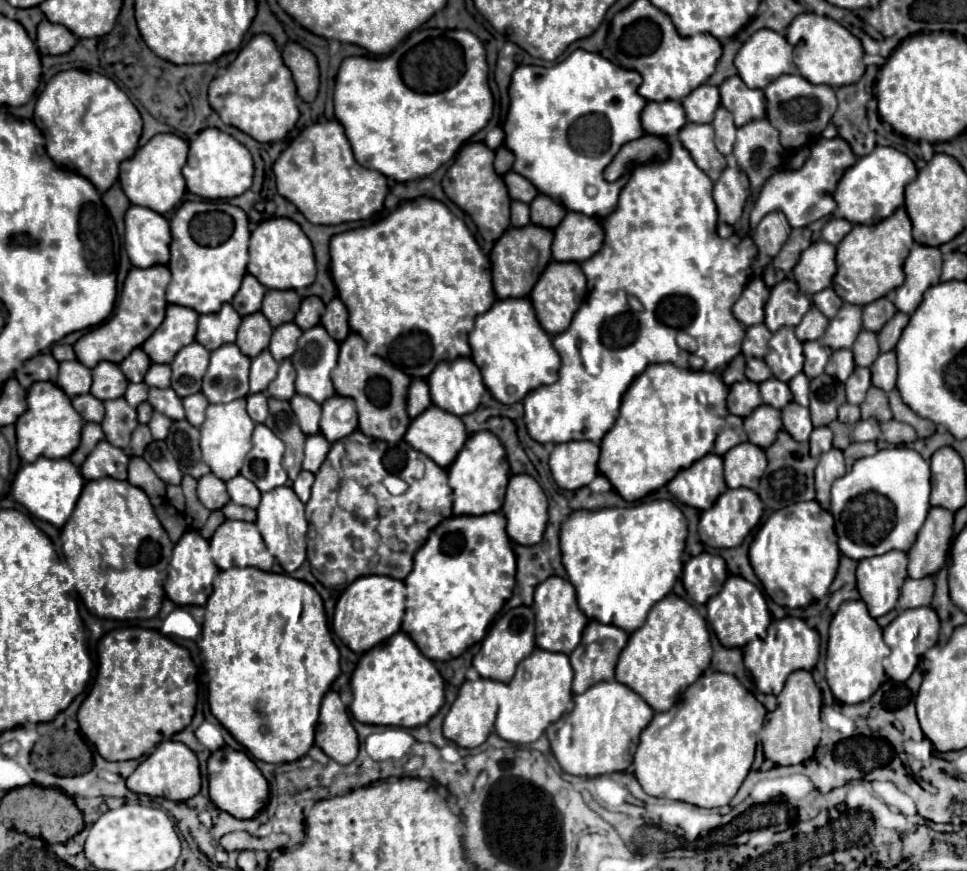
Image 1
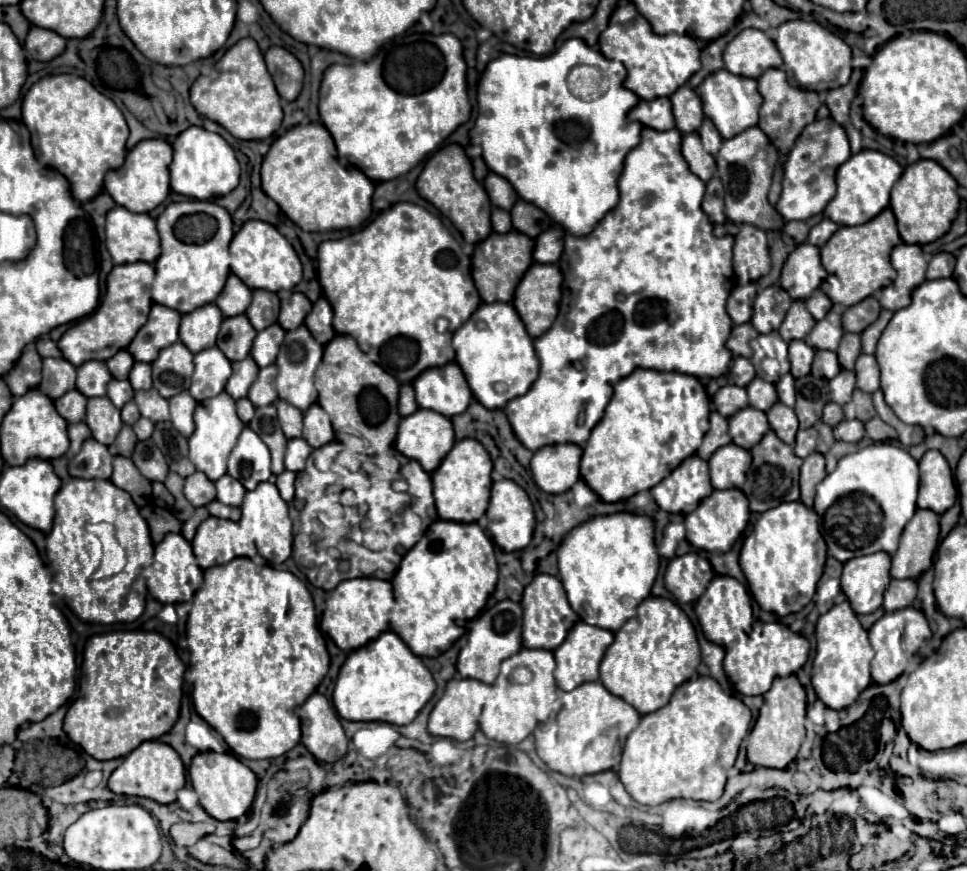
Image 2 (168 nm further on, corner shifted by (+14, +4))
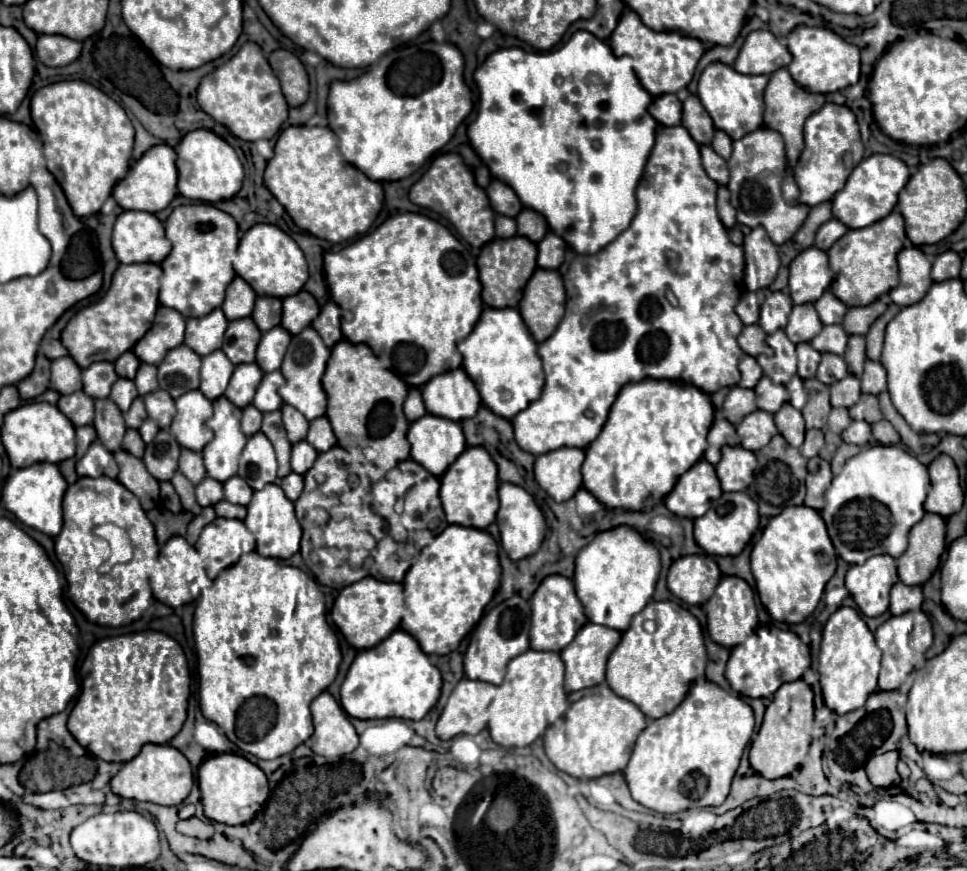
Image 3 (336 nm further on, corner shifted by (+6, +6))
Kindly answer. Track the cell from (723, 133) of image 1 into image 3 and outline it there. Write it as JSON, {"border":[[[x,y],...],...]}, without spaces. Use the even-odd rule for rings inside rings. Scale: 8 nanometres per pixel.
{"border":[[[718,129],[718,131],[714,133],[712,147],[714,147],[714,151],[716,151],[718,155],[722,155],[724,159],[728,159],[728,157],[730,157],[730,151],[732,151],[732,139],[730,139],[724,131]]]}

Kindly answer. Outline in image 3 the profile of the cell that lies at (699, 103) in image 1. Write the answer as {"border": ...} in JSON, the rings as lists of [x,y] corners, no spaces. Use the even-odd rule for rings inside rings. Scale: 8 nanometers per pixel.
{"border":[[[688,95],[684,99],[684,109],[682,109],[682,125],[690,131],[690,135],[694,137],[696,143],[706,143],[710,145],[710,139],[714,135],[714,123],[710,119],[710,115],[706,113],[706,109],[702,107],[698,95]]]}

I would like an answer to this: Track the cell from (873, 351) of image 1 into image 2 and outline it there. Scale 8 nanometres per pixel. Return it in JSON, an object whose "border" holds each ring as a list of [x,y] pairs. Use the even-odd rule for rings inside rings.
{"border":[[[844,333],[840,347],[838,347],[838,361],[842,365],[842,369],[854,369],[856,357],[860,355],[860,335],[856,333]]]}

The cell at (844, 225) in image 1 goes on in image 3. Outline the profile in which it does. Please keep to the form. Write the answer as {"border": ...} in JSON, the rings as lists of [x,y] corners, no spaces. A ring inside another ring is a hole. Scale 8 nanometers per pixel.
{"border":[[[830,219],[830,221],[826,221],[826,223],[818,229],[814,247],[822,249],[822,251],[828,251],[828,249],[832,247],[832,243],[834,243],[836,239],[840,239],[846,231],[848,231],[848,227],[846,227],[844,223],[840,223],[838,219]]]}

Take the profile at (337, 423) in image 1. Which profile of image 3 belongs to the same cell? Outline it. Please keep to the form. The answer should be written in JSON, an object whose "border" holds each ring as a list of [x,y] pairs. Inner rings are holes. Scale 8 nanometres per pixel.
{"border":[[[324,415],[318,417],[318,419],[314,419],[314,421],[310,421],[310,431],[308,431],[306,441],[308,441],[318,453],[328,451],[330,447],[336,445],[336,435],[334,435],[334,431],[332,431],[332,425],[330,425],[330,421],[328,421]]]}

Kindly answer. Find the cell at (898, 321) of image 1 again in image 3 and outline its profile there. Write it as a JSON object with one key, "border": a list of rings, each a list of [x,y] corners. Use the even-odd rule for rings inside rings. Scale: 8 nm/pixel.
{"border":[[[890,303],[888,309],[886,309],[886,313],[880,315],[880,317],[872,323],[870,331],[866,333],[866,355],[868,355],[870,359],[880,359],[880,351],[882,351],[886,327],[888,327],[888,323],[898,315],[898,311],[900,311],[900,307],[894,305],[894,303]]]}

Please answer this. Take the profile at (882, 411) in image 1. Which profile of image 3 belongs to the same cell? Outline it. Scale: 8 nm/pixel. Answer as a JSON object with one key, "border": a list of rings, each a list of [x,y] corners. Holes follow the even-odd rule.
{"border":[[[862,393],[862,399],[850,409],[850,417],[862,419],[862,421],[868,421],[868,423],[880,421],[882,413],[880,413],[880,407],[878,407],[878,397]]]}

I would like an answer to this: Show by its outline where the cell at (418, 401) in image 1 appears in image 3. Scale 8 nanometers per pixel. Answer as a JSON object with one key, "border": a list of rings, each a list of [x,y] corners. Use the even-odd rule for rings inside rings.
{"border":[[[412,387],[410,393],[408,393],[408,399],[404,403],[404,411],[406,411],[406,417],[410,419],[410,423],[414,419],[420,419],[422,415],[426,415],[426,407],[424,407],[424,401],[422,401],[422,393],[418,387]]]}

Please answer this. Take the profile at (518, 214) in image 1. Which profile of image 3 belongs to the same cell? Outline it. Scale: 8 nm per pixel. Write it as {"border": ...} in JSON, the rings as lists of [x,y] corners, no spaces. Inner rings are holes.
{"border":[[[496,215],[496,235],[498,237],[514,237],[516,235],[516,221],[506,215]]]}

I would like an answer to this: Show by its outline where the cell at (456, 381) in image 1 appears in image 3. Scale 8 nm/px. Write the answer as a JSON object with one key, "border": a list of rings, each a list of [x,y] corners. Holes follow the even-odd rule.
{"border":[[[462,367],[440,373],[422,385],[422,397],[430,415],[462,421],[474,417],[480,407],[480,395]]]}

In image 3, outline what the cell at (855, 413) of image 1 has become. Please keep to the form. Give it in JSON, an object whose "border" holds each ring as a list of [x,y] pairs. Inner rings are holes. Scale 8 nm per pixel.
{"border":[[[834,407],[830,411],[830,417],[828,417],[828,427],[834,431],[834,433],[842,433],[848,425],[850,425],[850,415],[848,415],[848,409],[846,407]]]}

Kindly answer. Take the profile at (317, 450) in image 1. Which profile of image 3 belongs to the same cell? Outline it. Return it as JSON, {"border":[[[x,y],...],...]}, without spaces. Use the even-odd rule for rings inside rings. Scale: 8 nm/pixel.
{"border":[[[308,441],[294,443],[294,451],[292,451],[292,471],[304,475],[314,465],[316,457],[318,457],[318,451]]]}

